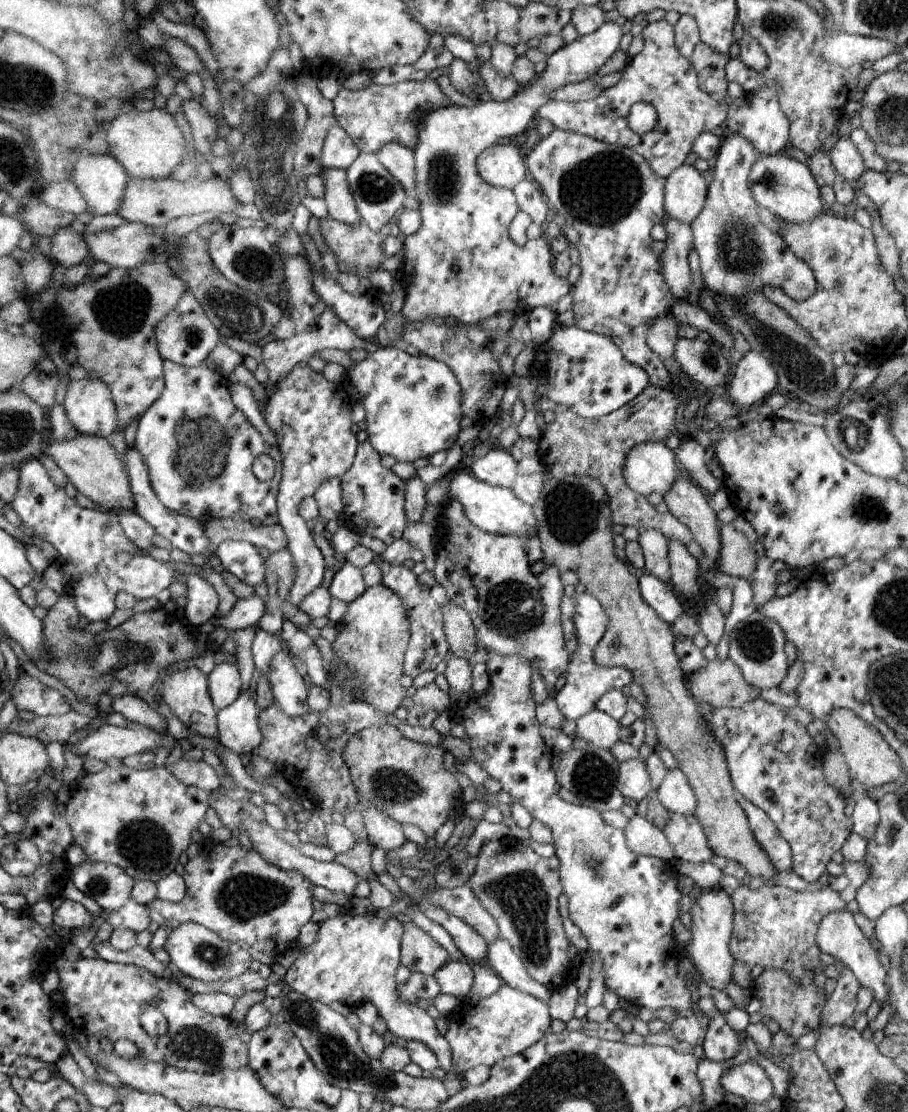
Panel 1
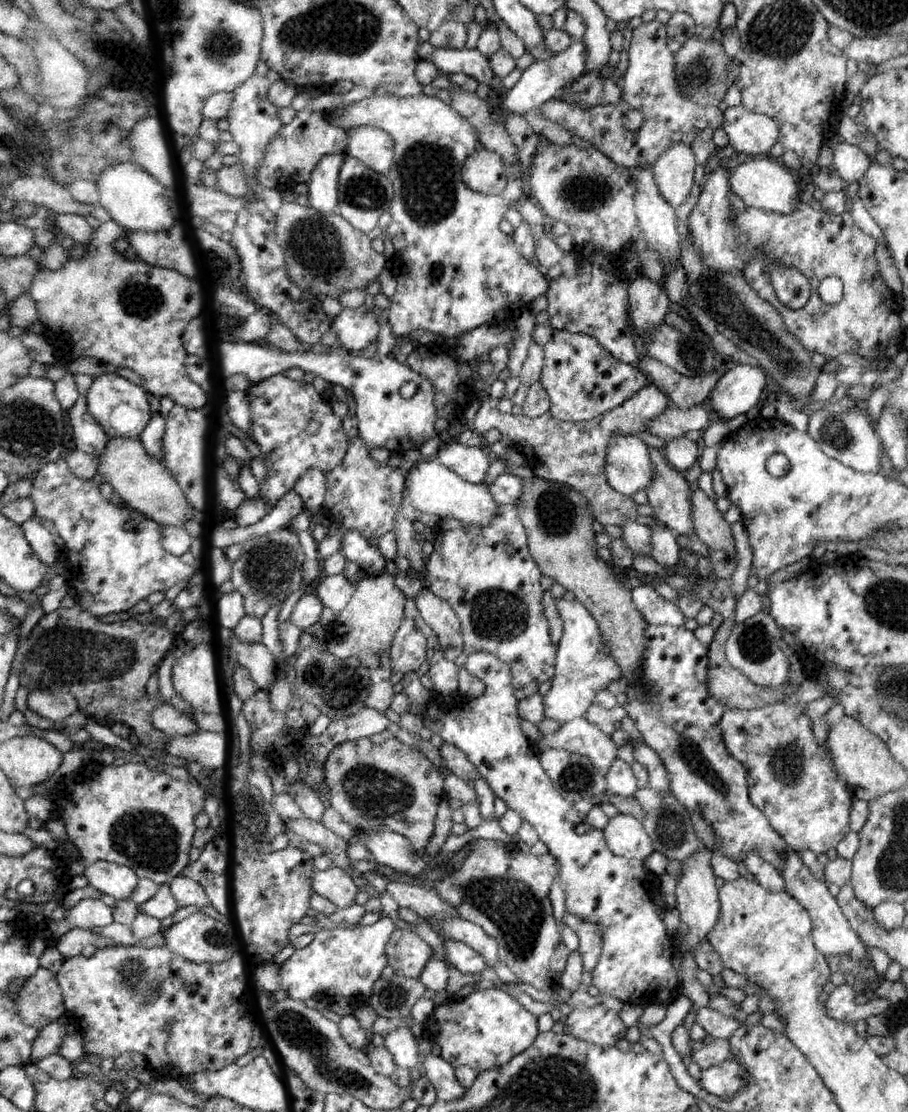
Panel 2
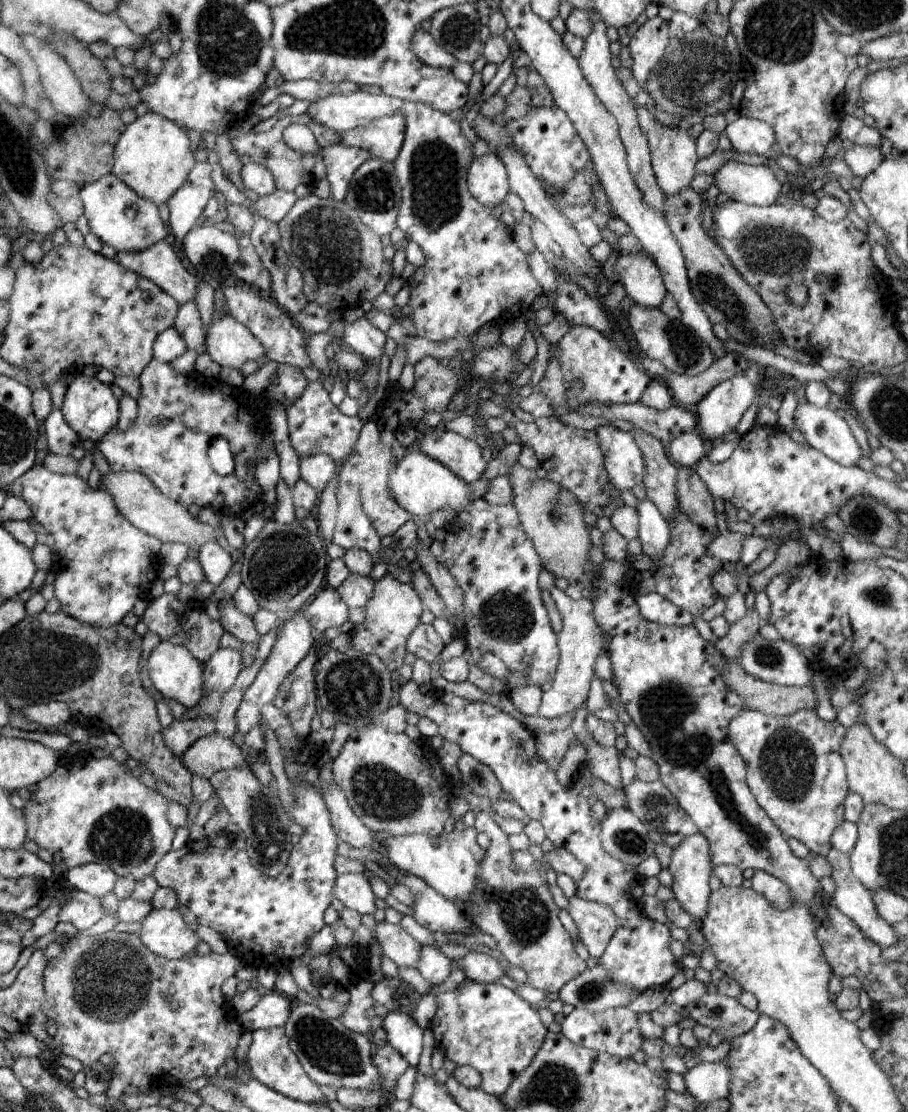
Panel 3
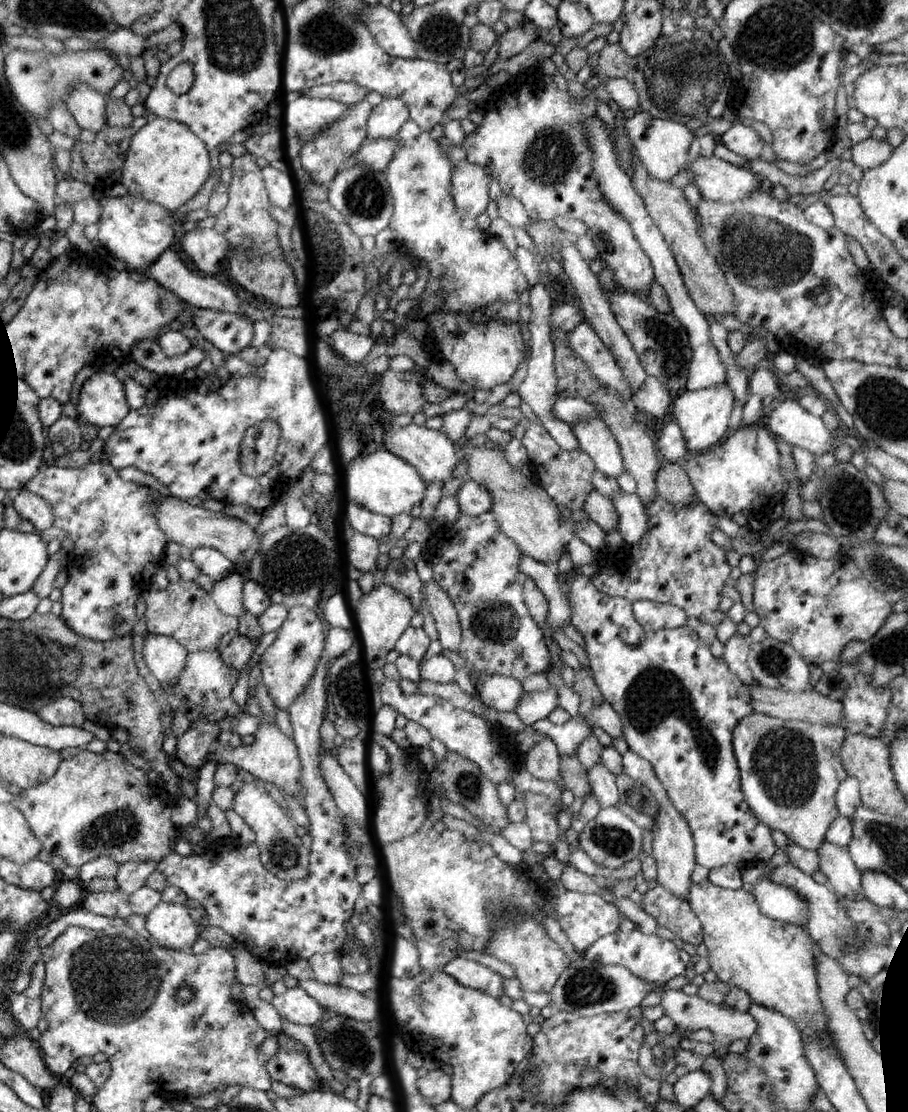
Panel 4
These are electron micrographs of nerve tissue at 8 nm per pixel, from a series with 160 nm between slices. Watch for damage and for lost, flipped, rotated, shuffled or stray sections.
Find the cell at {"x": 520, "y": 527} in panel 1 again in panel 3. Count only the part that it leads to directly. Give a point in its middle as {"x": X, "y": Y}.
{"x": 419, "y": 484}

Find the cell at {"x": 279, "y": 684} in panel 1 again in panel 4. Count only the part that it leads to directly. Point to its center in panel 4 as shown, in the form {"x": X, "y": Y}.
{"x": 227, "y": 593}

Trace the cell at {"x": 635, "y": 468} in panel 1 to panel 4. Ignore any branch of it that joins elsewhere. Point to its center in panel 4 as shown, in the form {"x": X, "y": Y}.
{"x": 593, "y": 437}

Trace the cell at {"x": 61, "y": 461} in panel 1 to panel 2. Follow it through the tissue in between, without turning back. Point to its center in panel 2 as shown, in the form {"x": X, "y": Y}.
{"x": 145, "y": 486}

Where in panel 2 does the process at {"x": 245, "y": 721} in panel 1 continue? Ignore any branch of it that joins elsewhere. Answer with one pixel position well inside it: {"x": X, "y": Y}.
{"x": 254, "y": 818}

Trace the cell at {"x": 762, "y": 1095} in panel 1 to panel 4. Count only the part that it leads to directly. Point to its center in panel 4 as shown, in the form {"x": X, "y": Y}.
{"x": 691, "y": 1089}

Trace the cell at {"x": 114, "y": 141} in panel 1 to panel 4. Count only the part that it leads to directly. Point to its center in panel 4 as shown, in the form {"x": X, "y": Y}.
{"x": 168, "y": 165}

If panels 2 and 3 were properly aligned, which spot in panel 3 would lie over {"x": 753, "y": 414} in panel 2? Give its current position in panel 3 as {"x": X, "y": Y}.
{"x": 757, "y": 413}

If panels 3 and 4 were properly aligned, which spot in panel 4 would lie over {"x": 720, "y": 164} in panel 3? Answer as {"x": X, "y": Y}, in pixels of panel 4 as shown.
{"x": 714, "y": 165}

